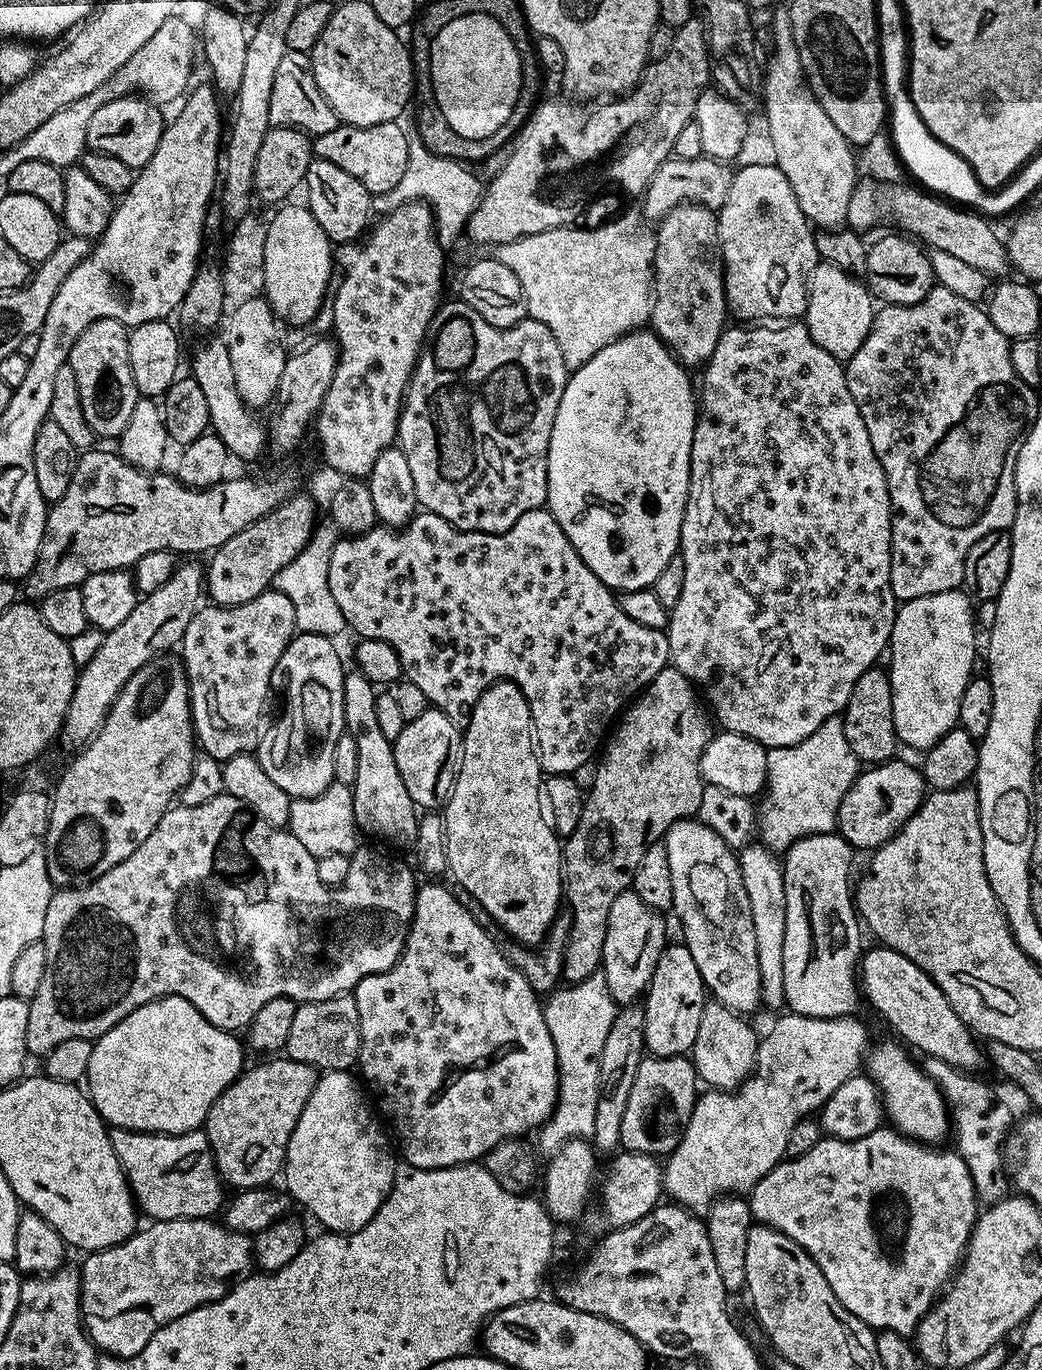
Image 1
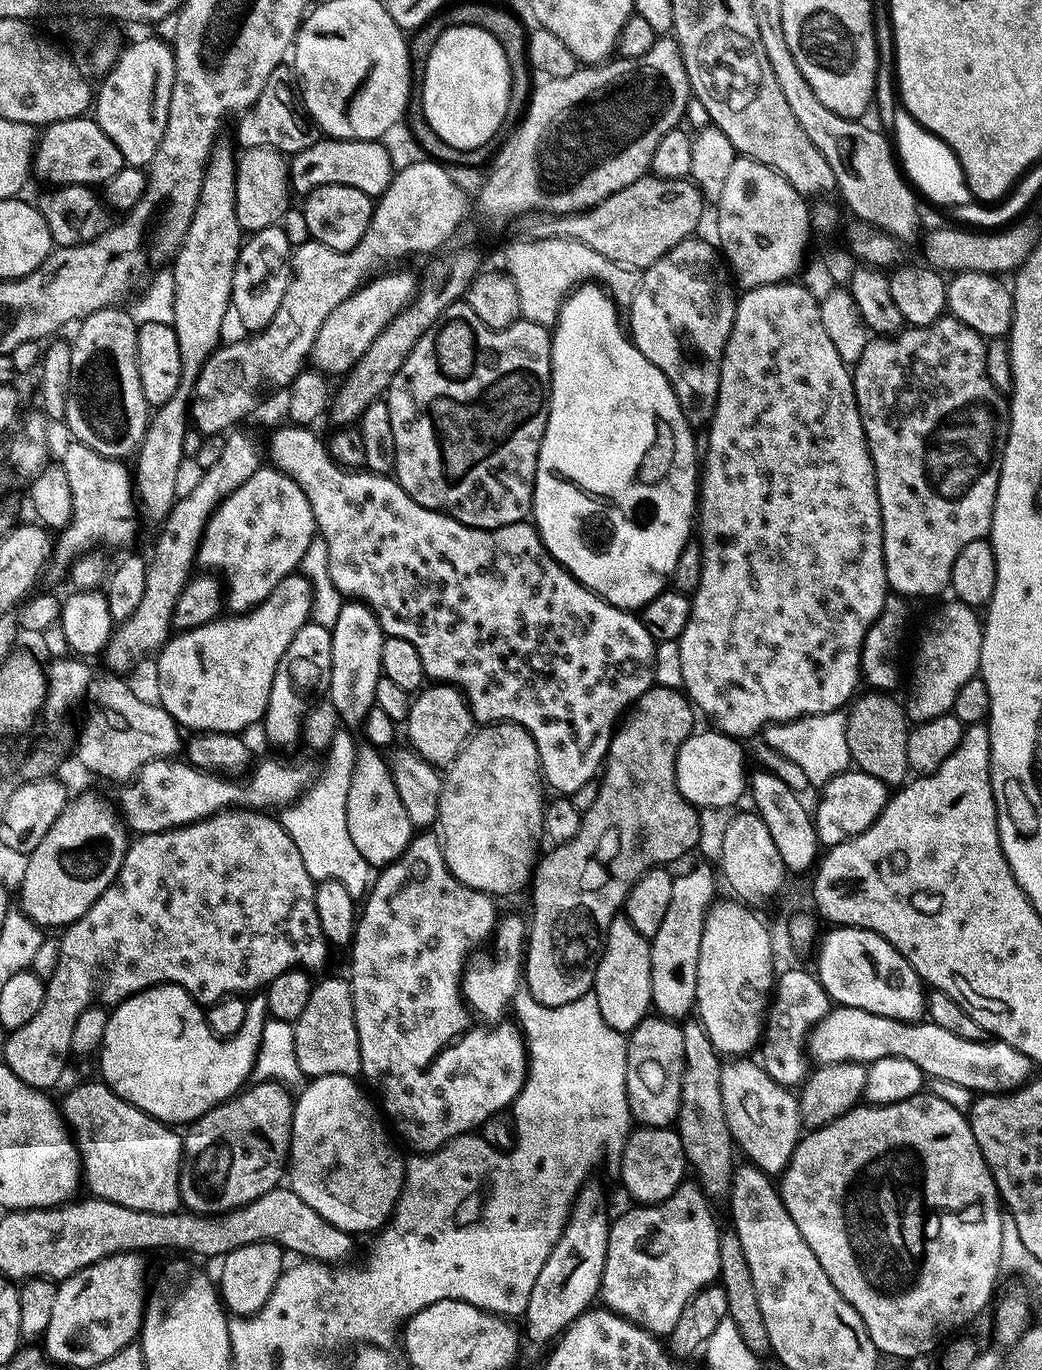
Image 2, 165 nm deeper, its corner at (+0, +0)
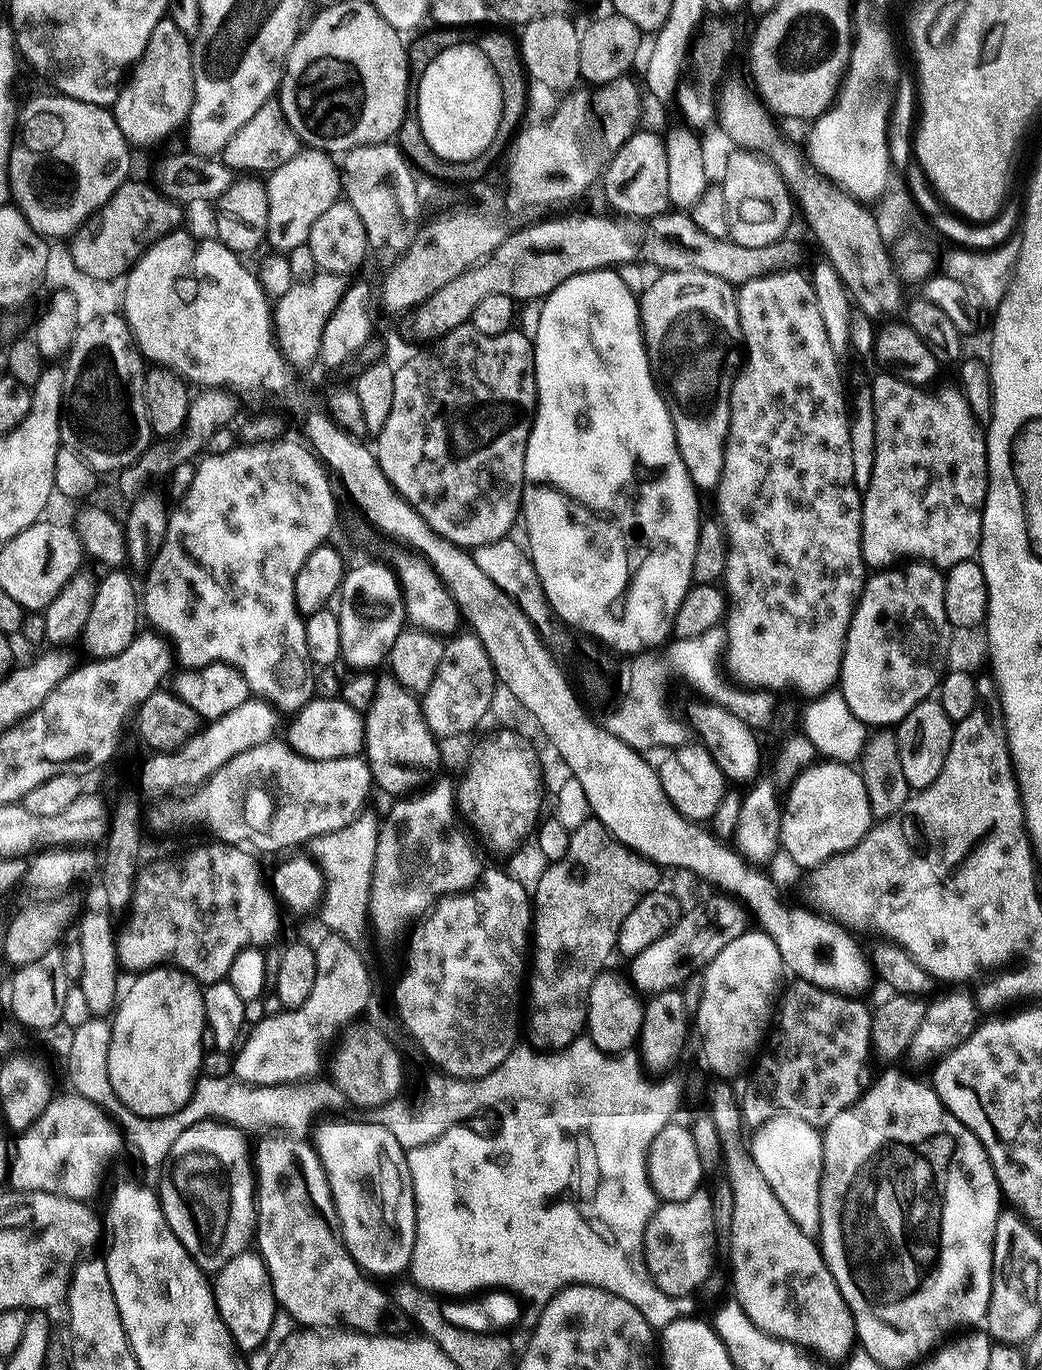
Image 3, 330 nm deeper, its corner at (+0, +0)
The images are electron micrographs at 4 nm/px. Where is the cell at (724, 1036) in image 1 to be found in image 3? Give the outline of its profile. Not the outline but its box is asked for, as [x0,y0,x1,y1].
[751,1112,824,1237]

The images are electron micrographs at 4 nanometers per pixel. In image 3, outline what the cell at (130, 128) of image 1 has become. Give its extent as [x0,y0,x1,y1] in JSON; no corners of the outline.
[110,18,194,145]

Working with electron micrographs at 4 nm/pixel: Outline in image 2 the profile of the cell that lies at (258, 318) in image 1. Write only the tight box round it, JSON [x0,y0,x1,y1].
[231,226,294,334]

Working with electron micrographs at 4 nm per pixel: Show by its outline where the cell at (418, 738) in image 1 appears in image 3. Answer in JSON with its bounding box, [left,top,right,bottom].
[422,634,498,738]

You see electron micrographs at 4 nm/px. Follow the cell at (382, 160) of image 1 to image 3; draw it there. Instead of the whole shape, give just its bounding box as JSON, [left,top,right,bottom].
[267,147,342,254]

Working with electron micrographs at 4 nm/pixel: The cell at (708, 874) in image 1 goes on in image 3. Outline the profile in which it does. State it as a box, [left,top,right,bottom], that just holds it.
[694,930,785,1078]

